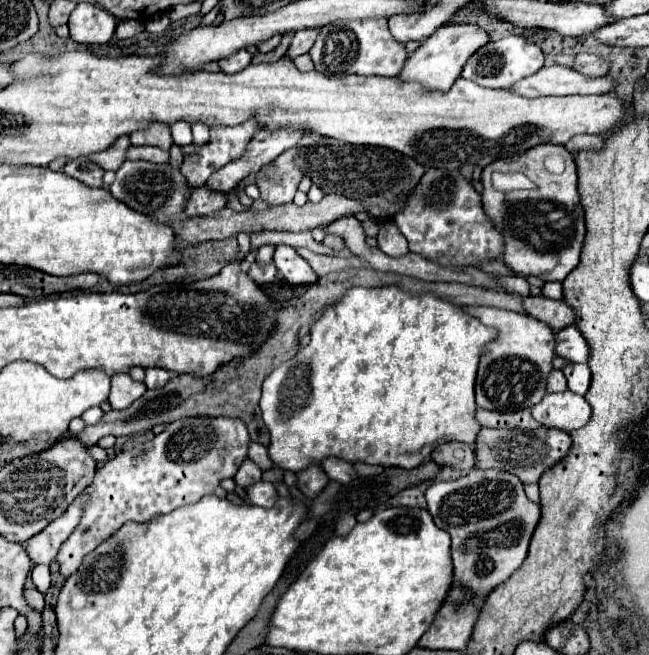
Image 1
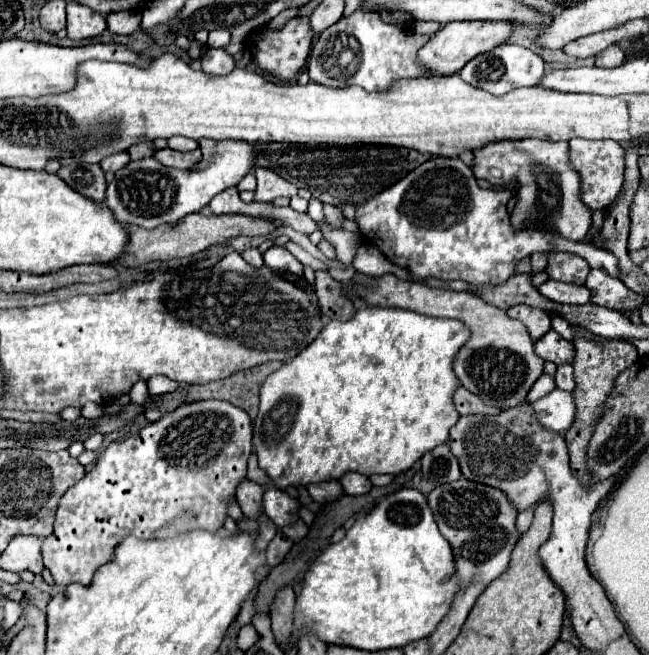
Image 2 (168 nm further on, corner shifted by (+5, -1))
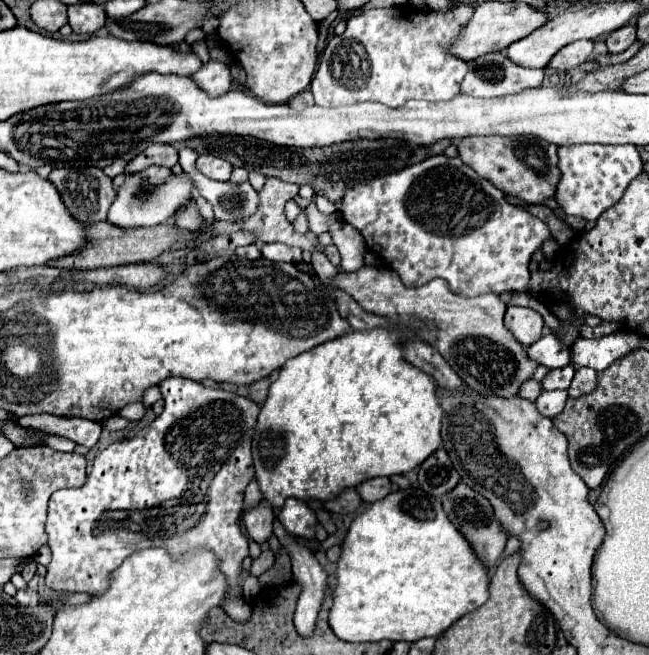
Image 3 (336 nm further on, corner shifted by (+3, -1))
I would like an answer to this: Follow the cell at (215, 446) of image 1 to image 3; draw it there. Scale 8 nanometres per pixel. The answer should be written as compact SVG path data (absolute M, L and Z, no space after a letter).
M167 377L159 383L163 401L165 401L165 409L163 413L145 429L141 429L133 439L125 439L125 441L117 441L111 443L107 449L103 449L95 461L93 461L93 469L87 477L87 483L77 487L77 489L59 489L51 495L49 499L49 517L47 517L47 535L49 535L49 549L51 549L51 563L47 565L47 575L45 575L45 583L47 587L59 591L59 593L103 593L107 589L107 575L117 569L123 559L127 555L131 555L137 549L145 549L145 547L163 547L167 549L171 555L181 555L183 551L195 549L195 547L207 547L211 551L215 551L215 555L221 559L219 569L227 575L229 579L229 589L237 589L239 585L239 571L241 571L241 561L249 555L249 545L247 545L247 537L241 533L237 519L241 517L243 511L243 493L245 487L249 485L249 481L253 479L253 459L251 459L251 439L253 439L253 431L257 425L257 415L259 415L259 405L253 403L247 397L241 397L237 393L225 391L225 389L213 389L213 387L203 387L191 379L181 379L181 377Z

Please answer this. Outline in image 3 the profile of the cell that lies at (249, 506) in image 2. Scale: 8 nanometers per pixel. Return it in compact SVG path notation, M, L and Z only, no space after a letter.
M261 501L259 505L247 509L241 517L243 517L243 523L247 527L249 537L255 539L257 543L265 543L269 539L269 535L273 533L275 511L267 501Z

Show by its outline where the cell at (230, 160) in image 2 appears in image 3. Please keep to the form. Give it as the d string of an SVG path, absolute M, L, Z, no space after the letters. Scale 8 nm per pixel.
M151 165L145 171L129 173L125 175L125 181L121 187L117 187L117 199L109 209L109 223L115 223L117 227L155 227L171 219L181 207L193 201L197 197L195 183L191 183L191 177L187 173L175 175L165 173L165 167Z

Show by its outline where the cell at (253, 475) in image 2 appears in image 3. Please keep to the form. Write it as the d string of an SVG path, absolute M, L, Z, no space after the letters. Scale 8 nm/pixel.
M253 479L249 485L247 485L247 491L245 491L245 507L253 507L257 501L263 499L263 493L257 485L257 479Z

